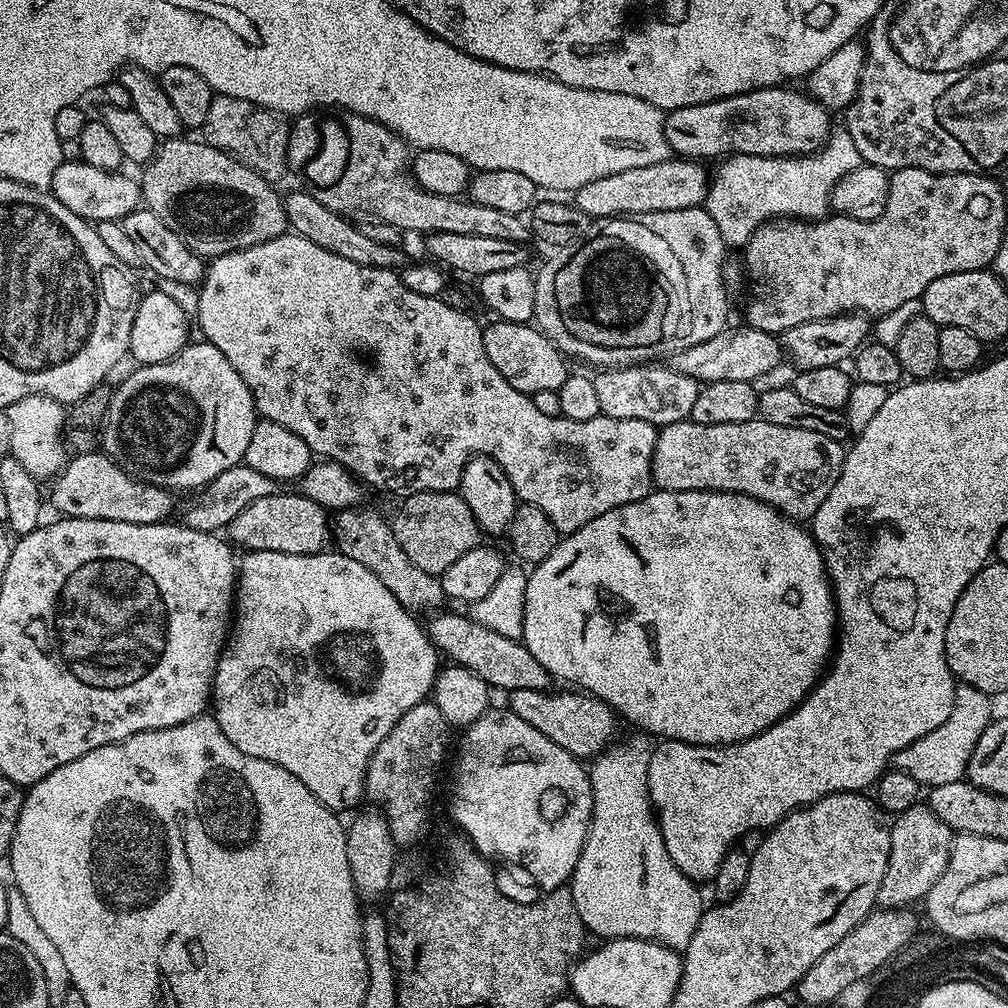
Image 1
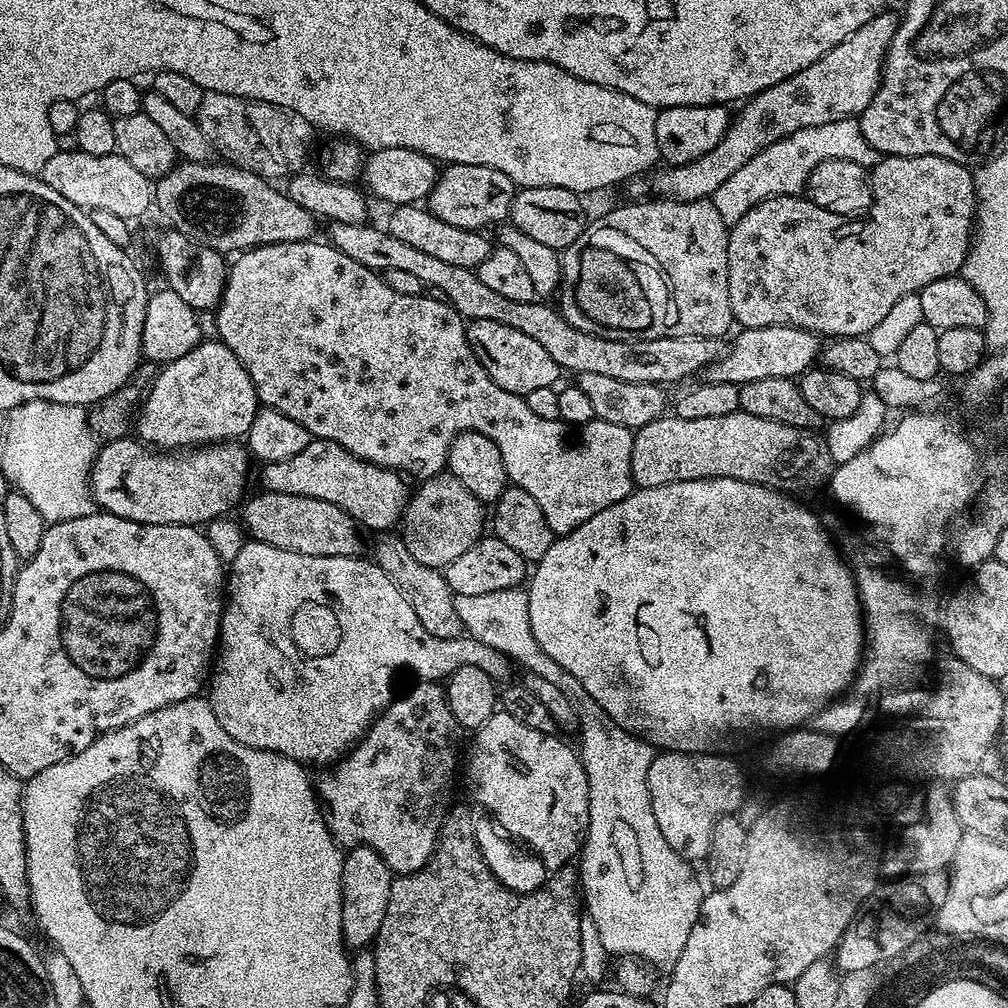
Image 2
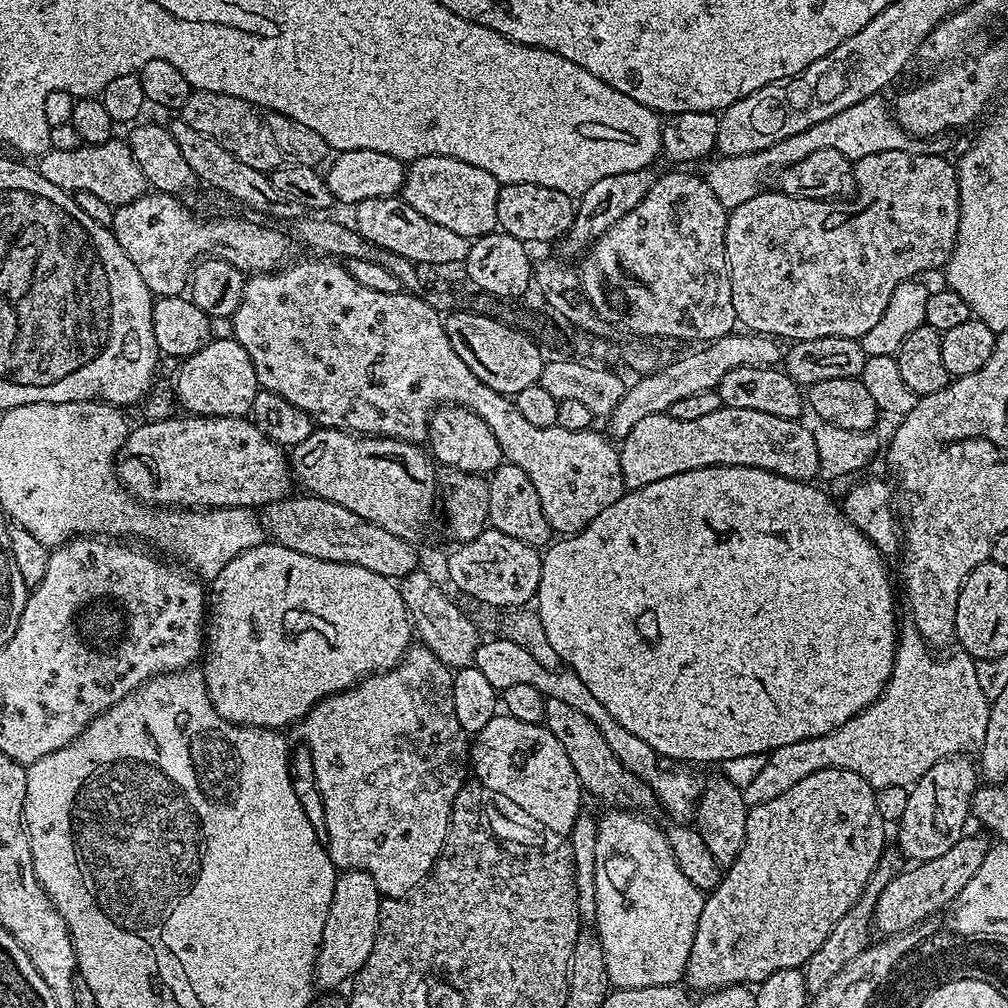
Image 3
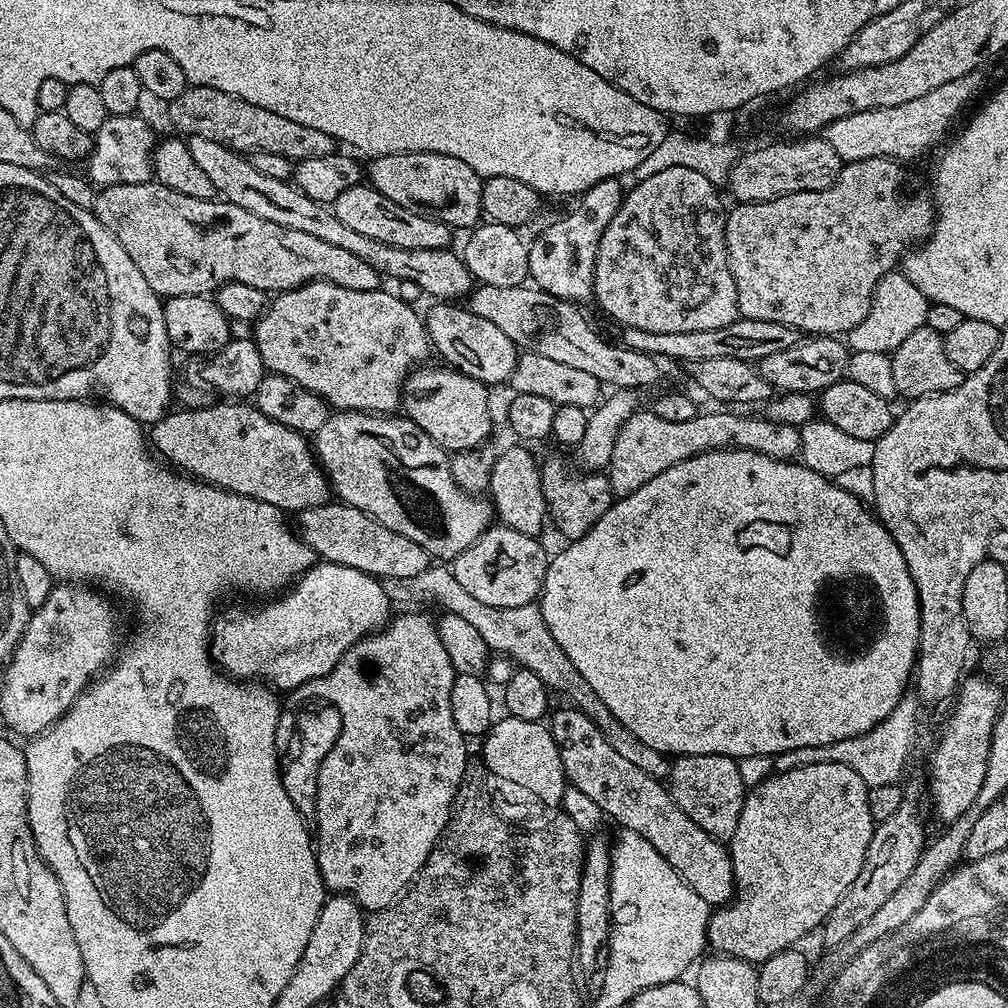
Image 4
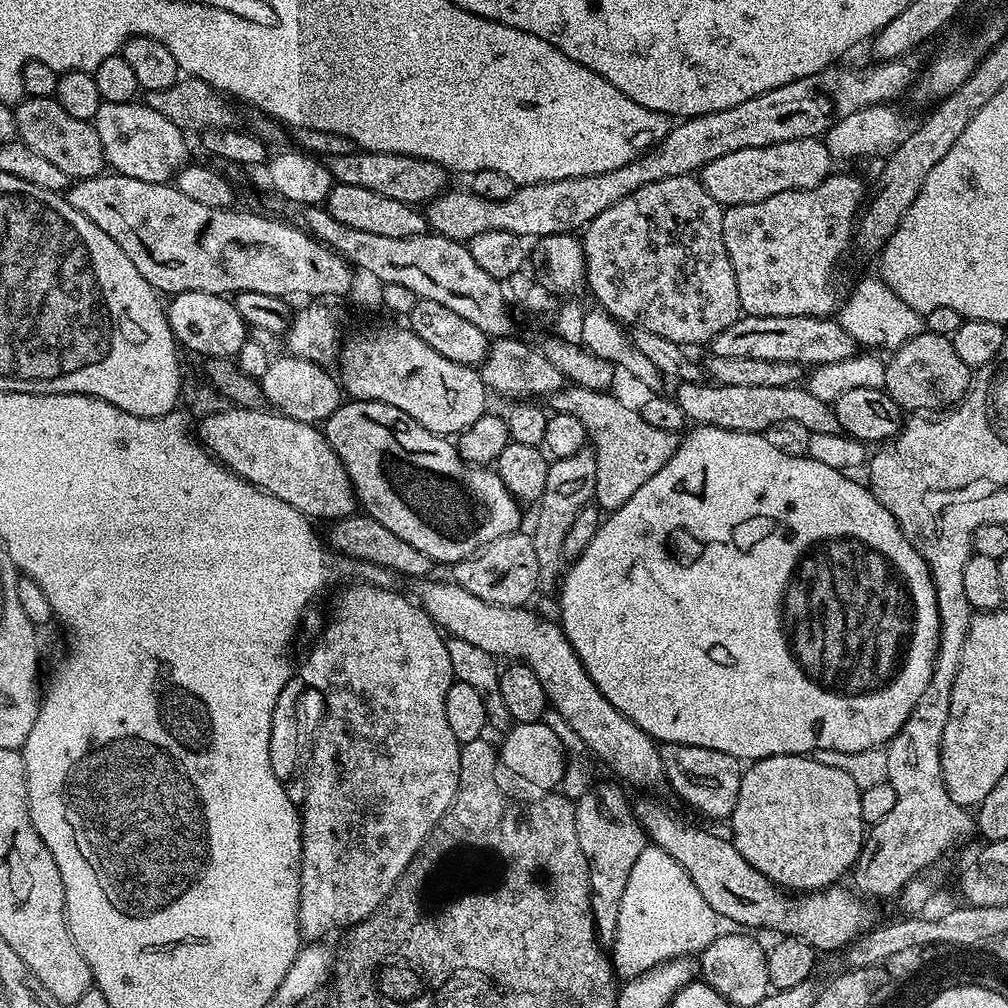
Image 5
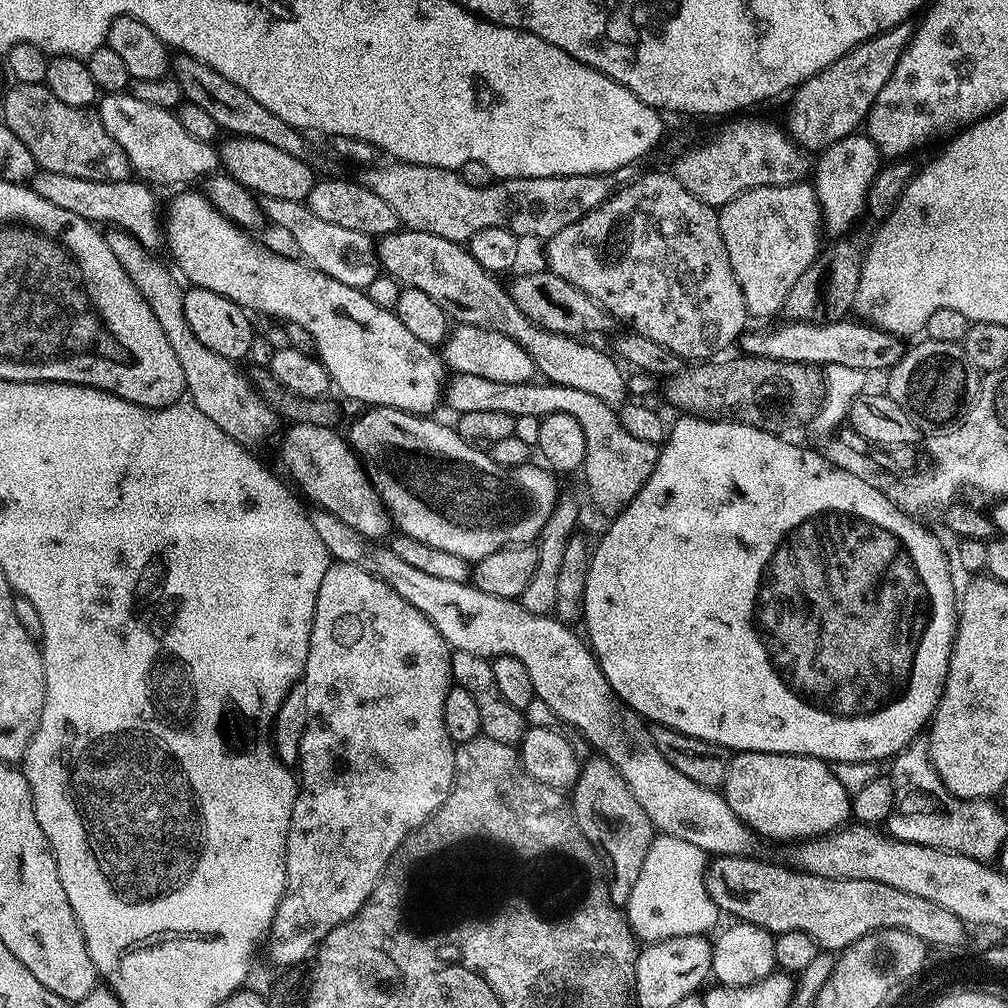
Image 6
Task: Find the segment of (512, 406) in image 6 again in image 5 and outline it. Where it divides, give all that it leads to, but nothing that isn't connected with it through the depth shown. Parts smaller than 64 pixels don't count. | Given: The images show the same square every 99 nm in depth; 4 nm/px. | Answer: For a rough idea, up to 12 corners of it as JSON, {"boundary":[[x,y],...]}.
{"boundary":[[561,386],[598,462],[595,503],[617,512],[681,437],[611,391]]}

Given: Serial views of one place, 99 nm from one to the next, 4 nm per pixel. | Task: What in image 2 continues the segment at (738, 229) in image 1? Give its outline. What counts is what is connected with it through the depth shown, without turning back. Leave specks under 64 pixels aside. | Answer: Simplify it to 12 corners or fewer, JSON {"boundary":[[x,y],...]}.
{"boundary":[[859,119],[806,126],[754,154],[710,199],[731,226],[801,195],[818,162],[871,170]]}

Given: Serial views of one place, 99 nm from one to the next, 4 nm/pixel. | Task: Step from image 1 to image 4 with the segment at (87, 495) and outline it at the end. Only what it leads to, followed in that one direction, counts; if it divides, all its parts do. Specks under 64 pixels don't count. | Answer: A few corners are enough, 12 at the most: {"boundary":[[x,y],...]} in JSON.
{"boundary":[[252,402],[169,411],[171,467],[285,514],[330,500],[309,437]]}

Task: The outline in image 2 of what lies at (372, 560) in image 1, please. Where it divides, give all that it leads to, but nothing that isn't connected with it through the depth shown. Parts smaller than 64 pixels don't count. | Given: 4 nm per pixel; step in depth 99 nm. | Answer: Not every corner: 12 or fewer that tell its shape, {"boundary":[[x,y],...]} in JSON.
{"boundary":[[380,534],[375,564],[434,638],[461,635],[443,571],[422,566],[396,534]]}

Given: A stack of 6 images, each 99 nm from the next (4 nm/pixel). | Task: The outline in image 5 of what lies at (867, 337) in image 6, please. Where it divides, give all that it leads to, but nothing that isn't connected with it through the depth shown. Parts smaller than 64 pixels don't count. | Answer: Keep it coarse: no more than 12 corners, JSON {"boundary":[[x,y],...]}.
{"boundary":[[741,315],[711,355],[805,366],[858,345],[835,319]]}

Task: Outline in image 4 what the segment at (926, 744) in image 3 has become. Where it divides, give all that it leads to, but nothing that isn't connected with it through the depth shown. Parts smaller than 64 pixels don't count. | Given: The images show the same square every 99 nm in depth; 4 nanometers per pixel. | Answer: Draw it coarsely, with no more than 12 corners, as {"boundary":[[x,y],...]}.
{"boundary":[[917,705],[866,734],[781,752],[775,771],[850,766],[869,788],[897,783],[916,748]]}

